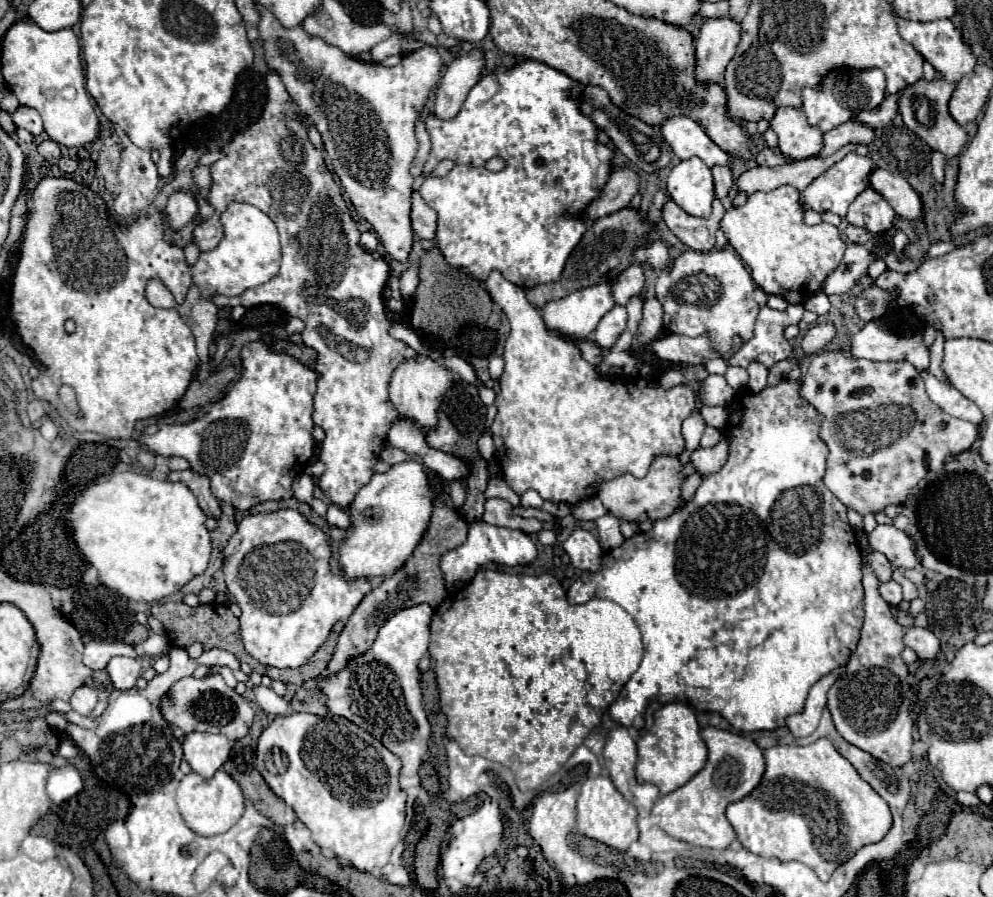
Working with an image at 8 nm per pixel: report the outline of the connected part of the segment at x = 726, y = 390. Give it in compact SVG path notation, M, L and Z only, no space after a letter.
M708 376L704 380L704 396L702 406L726 406L730 400L734 400L736 392L726 384L724 376Z

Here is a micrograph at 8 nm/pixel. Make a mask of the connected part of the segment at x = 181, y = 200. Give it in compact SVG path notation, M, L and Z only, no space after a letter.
M176 190L166 206L166 218L174 230L180 230L184 224L188 224L196 212L198 204L194 190Z

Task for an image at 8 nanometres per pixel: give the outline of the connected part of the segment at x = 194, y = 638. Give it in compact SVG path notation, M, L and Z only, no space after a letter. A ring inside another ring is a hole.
M154 602L152 604L152 616L156 620L160 620L164 624L164 628L168 630L168 638L172 646L180 646L180 648L188 648L194 642L202 642L204 648L222 648L232 652L238 660L244 660L252 666L252 670L256 670L256 660L252 656L248 656L242 638L240 638L240 626L238 626L238 618L230 612L228 606L218 604L218 610L214 610L214 606L200 606L200 608L190 608L184 602ZM216 612L218 618L208 622L208 616Z

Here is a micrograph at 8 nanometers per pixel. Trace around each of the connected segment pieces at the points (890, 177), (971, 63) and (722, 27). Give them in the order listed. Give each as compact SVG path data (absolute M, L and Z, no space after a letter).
M876 168L870 174L870 186L886 198L900 218L908 222L920 222L924 218L924 202L904 176Z
M894 14L894 20L898 24L898 32L900 32L902 40L912 44L914 50L920 52L946 82L952 82L952 84L960 82L960 78L964 74L968 74L968 72L972 72L972 68L976 66L976 56L974 56L972 48L964 42L962 30L956 28L950 20L914 22L914 20L906 20L906 18L898 16L898 14Z
M730 16L724 18L710 18L702 24L700 36L696 38L696 78L698 82L724 82L724 68L736 54L736 48L740 44L740 22L734 22Z

